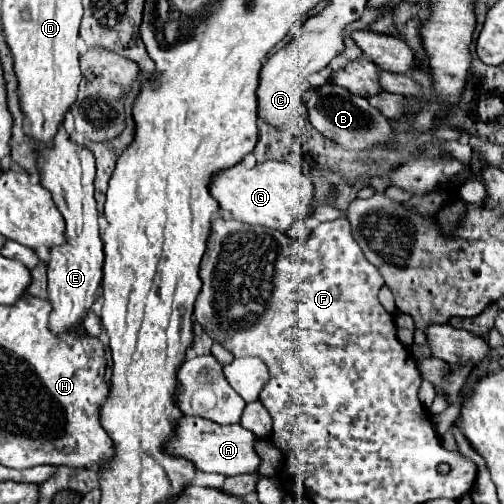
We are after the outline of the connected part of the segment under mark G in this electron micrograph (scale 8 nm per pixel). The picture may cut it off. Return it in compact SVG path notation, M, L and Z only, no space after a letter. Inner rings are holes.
M269 160L257 164L255 168L237 164L217 174L209 190L221 208L229 210L235 220L245 224L261 224L279 232L289 232L297 220L307 220L313 216L313 184L289 162Z

